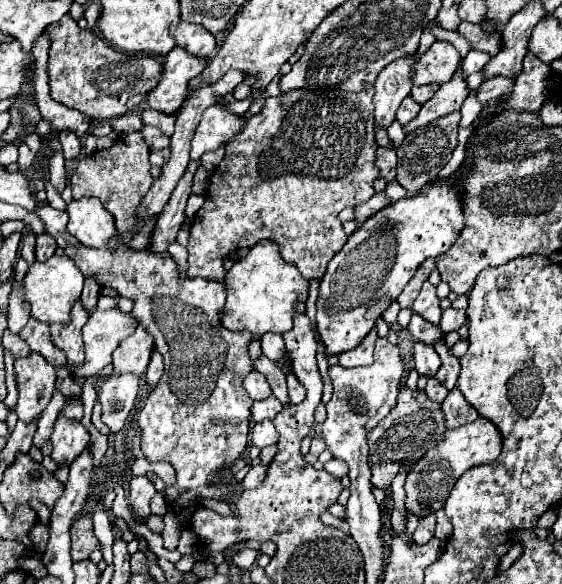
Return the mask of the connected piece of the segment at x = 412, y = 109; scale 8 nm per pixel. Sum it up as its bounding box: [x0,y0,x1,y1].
[395,97,421,127]

